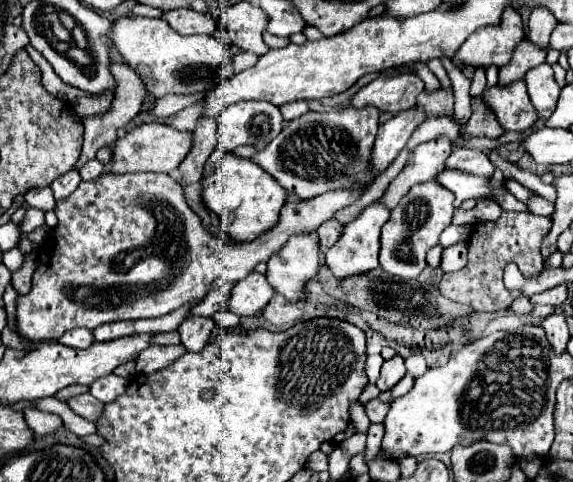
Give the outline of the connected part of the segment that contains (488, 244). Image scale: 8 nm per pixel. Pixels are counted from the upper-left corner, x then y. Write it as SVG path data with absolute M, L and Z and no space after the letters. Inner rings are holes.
M503 211L499 221L483 221L477 223L471 239L469 239L469 261L461 271L445 273L439 291L443 297L465 303L475 311L501 311L511 305L515 297L519 297L519 291L509 291L503 285L503 269L507 263L517 263L521 273L525 277L537 275L543 271L543 257L541 257L541 241L547 235L551 227L549 217L533 215L529 211L515 213L515 211Z

